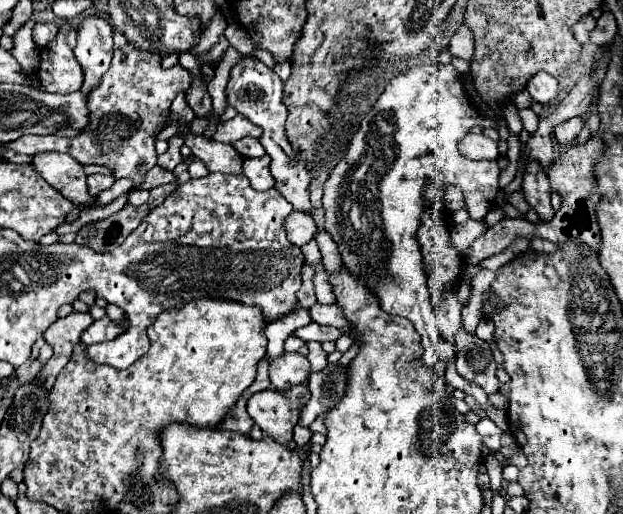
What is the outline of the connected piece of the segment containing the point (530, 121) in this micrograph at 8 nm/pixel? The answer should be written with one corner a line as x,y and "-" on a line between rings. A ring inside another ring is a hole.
522,109
520,111
520,119
524,123
524,129
528,129
530,133
534,133
534,129
538,125
538,115
532,109

